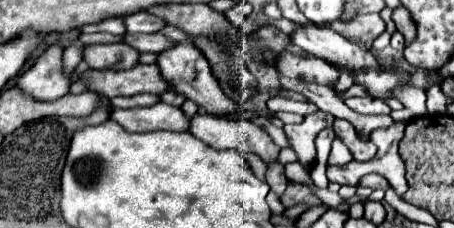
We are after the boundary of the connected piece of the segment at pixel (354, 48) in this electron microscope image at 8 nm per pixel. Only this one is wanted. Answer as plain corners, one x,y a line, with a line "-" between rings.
299,24
289,38
299,48
311,54
321,54
321,58
329,58
331,62
337,62
337,66
349,66
349,70
359,70
361,66
373,66
373,62
377,62
369,50
361,50
361,46
349,42
331,28

